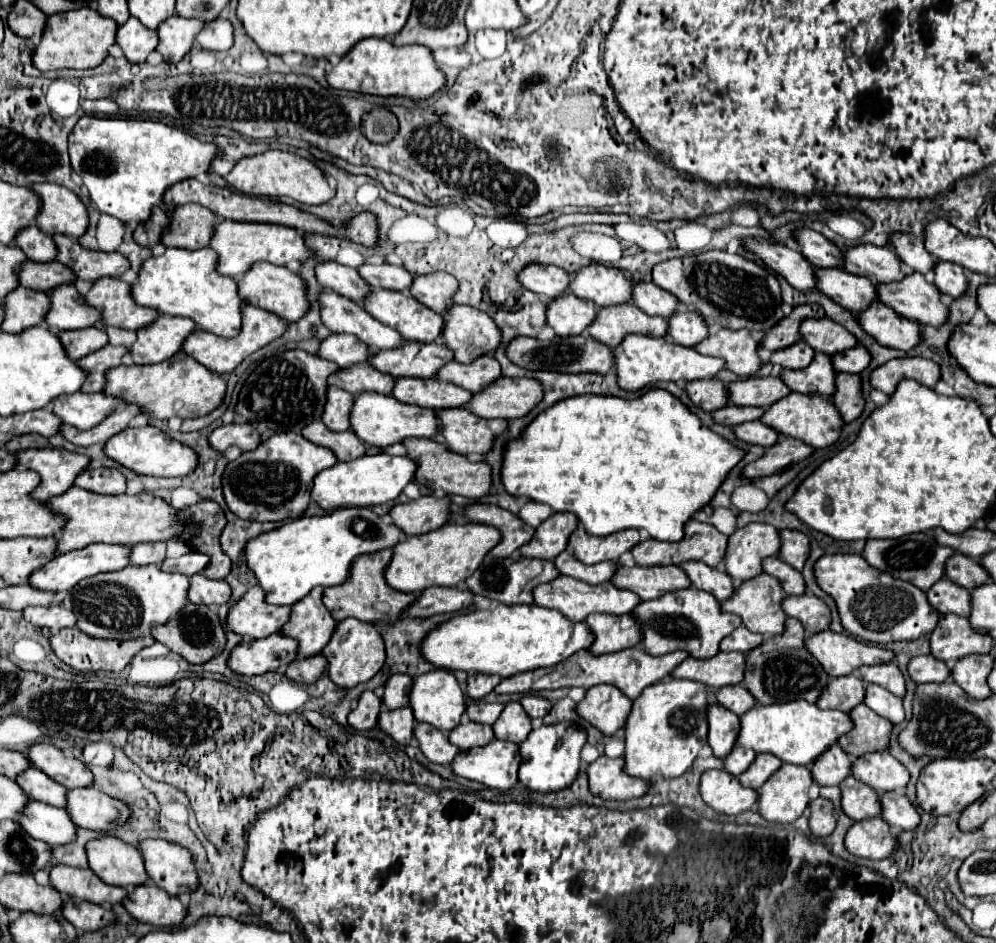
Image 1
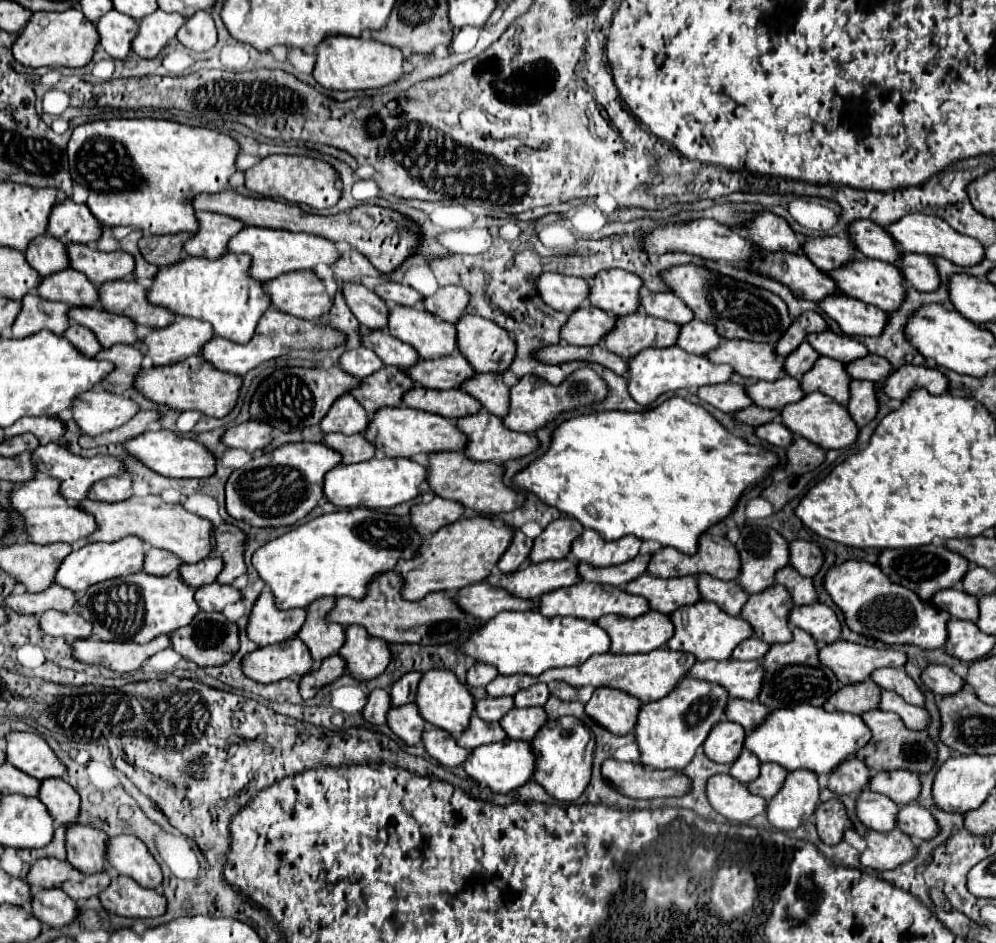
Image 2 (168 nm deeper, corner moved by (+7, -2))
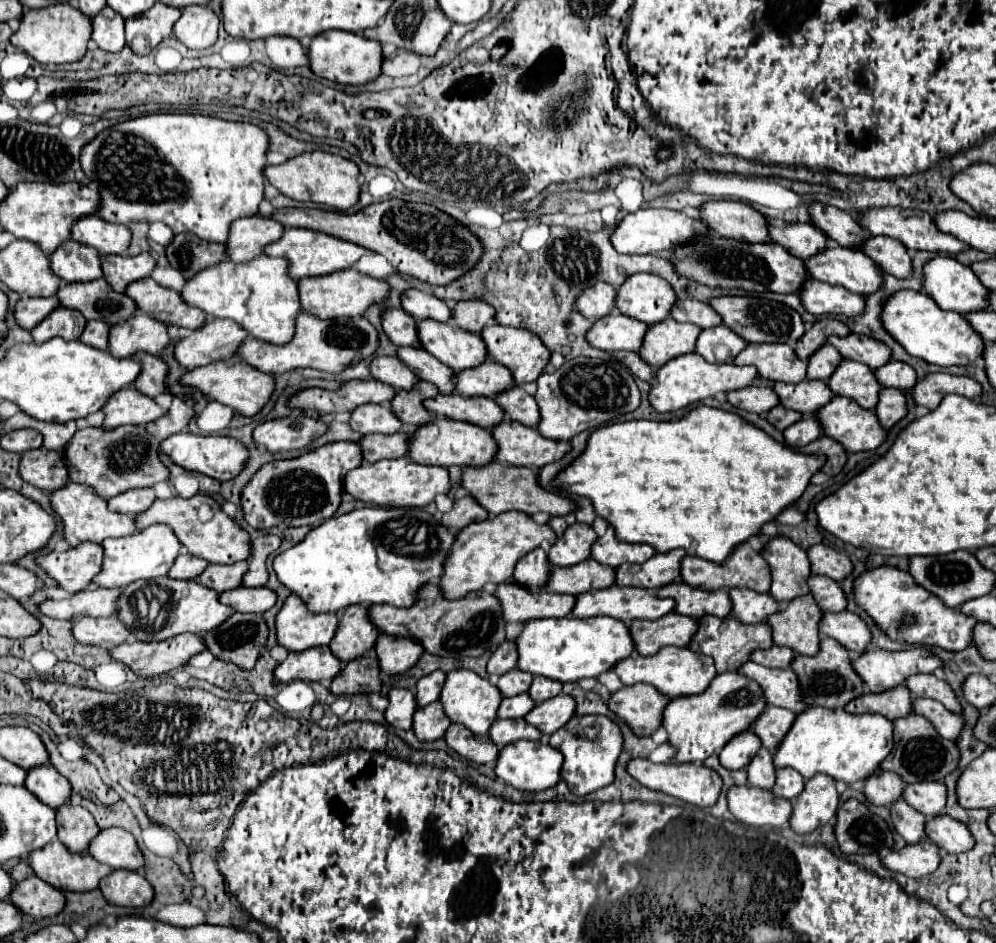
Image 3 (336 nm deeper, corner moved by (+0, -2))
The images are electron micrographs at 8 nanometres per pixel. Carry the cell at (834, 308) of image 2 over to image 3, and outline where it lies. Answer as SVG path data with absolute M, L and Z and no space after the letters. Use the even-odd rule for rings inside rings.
M807 278L797 290L801 304L811 314L845 314L857 316L865 308L863 296L853 294L841 286L829 286L825 282L817 282Z

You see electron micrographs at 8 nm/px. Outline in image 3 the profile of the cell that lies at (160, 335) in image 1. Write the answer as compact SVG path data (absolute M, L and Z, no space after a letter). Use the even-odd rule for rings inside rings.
M215 318L191 336L183 338L175 348L175 358L181 366L195 370L209 362L229 360L247 338L247 330L243 330L237 322Z

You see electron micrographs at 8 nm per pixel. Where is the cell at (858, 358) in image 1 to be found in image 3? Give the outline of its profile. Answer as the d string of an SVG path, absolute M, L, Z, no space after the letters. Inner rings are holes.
M889 362L885 364L881 370L875 372L877 380L881 382L881 386L887 388L899 388L899 390L911 390L917 382L917 374L915 370L905 364L905 362Z

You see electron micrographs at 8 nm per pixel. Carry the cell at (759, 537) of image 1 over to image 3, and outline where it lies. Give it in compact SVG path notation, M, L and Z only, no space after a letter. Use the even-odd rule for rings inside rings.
M781 536L773 538L761 554L771 566L773 584L769 594L777 602L785 604L797 596L811 592L807 586L807 578L811 576L811 564L803 548Z

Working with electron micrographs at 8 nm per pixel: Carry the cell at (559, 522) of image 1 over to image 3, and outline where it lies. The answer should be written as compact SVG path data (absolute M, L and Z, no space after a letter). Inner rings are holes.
M573 524L565 534L551 546L549 564L551 566L575 566L591 556L591 546L597 540L595 530L589 524Z

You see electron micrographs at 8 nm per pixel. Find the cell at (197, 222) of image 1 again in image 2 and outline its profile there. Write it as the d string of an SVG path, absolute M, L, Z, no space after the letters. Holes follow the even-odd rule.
M196 212L198 230L192 238L184 244L184 252L190 256L204 256L204 258L218 258L226 252L226 242L238 230L242 230L242 222L214 212Z

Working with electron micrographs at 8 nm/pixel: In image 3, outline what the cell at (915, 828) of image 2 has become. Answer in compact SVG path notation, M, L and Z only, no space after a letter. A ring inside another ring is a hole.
M947 814L929 820L929 840L947 854L961 854L975 846L975 838L971 830L963 822Z

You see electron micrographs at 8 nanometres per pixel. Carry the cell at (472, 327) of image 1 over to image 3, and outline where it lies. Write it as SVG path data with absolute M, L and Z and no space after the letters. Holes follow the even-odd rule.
M491 324L481 332L485 344L487 344L487 352L491 358L495 358L495 362L509 366L509 370L513 370L513 378L517 382L517 386L523 386L525 382L533 382L537 380L545 366L549 364L551 352L549 348L541 342L541 338L525 328L503 328L499 324Z

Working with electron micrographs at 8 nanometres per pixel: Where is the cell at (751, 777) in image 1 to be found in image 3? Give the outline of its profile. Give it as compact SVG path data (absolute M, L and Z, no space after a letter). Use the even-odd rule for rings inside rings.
M777 770L777 782L775 788L771 790L773 794L777 794L779 798L787 798L787 800L795 800L805 788L805 780L801 774L797 774L797 770Z

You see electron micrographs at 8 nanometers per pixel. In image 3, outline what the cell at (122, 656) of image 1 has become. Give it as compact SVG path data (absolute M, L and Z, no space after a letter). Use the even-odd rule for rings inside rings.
M181 634L163 642L125 642L111 648L111 656L129 666L137 676L153 678L185 666L207 646L197 634Z

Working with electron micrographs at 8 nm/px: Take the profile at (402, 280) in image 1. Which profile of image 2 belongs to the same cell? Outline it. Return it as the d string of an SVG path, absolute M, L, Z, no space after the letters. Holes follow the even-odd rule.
M384 282L374 288L374 292L386 302L386 304L404 304L412 306L422 300L422 294L418 294L412 286L396 284L396 282Z

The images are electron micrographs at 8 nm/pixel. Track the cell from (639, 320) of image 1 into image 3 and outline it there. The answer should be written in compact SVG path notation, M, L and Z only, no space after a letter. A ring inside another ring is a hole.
M667 318L665 322L649 328L649 334L645 336L645 346L641 346L639 356L647 360L653 370L659 370L671 358L695 352L695 342L699 334L699 326L679 324L677 320Z

